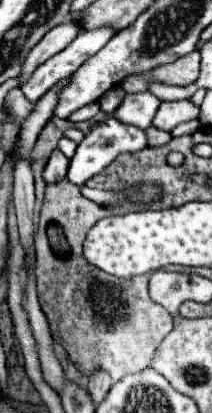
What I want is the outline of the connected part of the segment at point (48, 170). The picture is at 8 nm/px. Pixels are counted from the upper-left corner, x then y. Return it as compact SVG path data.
M53 150L51 158L47 160L47 164L43 168L43 180L47 184L55 184L55 182L59 182L59 180L65 178L67 168L69 168L67 156L63 152L59 152L59 150Z

